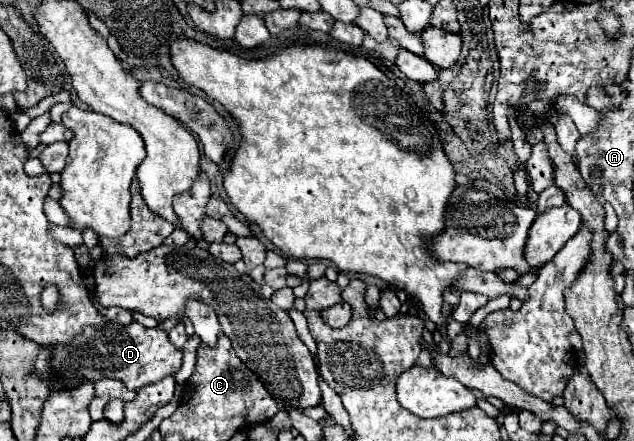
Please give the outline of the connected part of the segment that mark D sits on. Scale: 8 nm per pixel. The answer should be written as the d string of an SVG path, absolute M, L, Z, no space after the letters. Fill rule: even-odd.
M136 321L130 325L108 323L102 329L84 329L82 337L78 337L74 345L56 345L52 349L56 357L54 365L58 365L58 369L62 369L62 377L66 377L64 383L52 385L52 389L64 389L64 385L76 383L80 377L94 377L96 381L112 377L120 379L128 389L140 389L146 383L174 375L180 369L184 357L184 351L170 343L166 331L148 329Z

